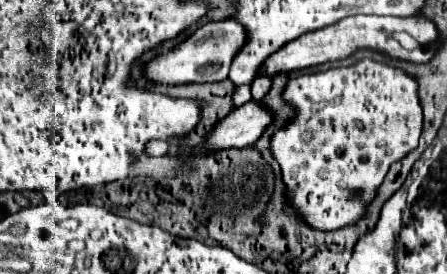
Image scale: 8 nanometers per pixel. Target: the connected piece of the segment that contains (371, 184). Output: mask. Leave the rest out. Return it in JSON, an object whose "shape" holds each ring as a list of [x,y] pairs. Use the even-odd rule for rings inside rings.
{"shape":[[[359,59],[355,65],[349,67],[333,67],[327,69],[323,73],[313,73],[313,75],[301,75],[295,79],[289,79],[285,89],[283,89],[283,101],[293,105],[293,117],[273,133],[270,143],[270,149],[274,159],[279,163],[282,172],[282,178],[287,188],[287,197],[297,213],[298,219],[303,221],[307,227],[311,229],[319,229],[319,231],[337,231],[349,225],[355,225],[355,221],[363,219],[367,215],[367,207],[371,205],[379,185],[385,179],[385,173],[389,171],[389,165],[393,161],[403,159],[409,151],[413,151],[417,147],[421,129],[423,129],[423,107],[421,107],[421,99],[417,95],[417,81],[415,77],[411,77],[407,71],[391,67],[387,63],[381,61],[373,61],[373,59]]]}

